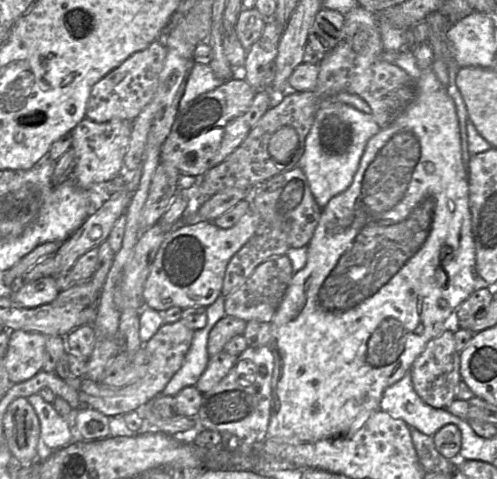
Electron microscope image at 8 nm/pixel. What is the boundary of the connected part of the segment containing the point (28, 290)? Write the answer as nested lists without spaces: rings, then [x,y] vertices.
[[[48,276],[25,282],[15,291],[12,291],[10,297],[23,307],[35,308],[53,302],[59,293],[56,277]]]

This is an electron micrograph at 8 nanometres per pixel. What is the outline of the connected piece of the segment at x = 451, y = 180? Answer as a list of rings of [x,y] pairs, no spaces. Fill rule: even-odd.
[[[427,68],[422,71],[422,74],[417,81],[416,97],[413,102],[388,127],[381,129],[368,141],[364,153],[361,157],[359,167],[353,177],[350,186],[344,192],[331,198],[327,205],[322,208],[319,222],[315,228],[311,240],[307,245],[307,260],[305,266],[293,273],[285,294],[275,314],[273,315],[273,318],[270,322],[270,340],[267,344],[273,354],[274,368],[271,379],[271,413],[266,438],[287,439],[287,442],[291,444],[299,444],[301,442],[315,442],[323,439],[333,439],[336,437],[345,436],[349,431],[352,431],[358,425],[359,420],[367,419],[367,417],[373,411],[380,409],[380,401],[384,390],[400,380],[408,371],[410,371],[414,360],[423,352],[426,344],[445,330],[444,322],[447,317],[475,291],[475,282],[478,276],[479,275],[477,274],[476,270],[475,245],[471,227],[471,212],[469,209],[468,173],[467,169],[464,167],[462,159],[461,134],[456,107],[454,100],[447,93],[446,86],[440,82],[432,68]]]

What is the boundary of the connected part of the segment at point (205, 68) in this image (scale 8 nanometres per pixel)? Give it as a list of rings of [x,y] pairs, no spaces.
[[[195,63],[189,73],[183,95],[179,101],[179,111],[200,95],[214,90],[224,83],[225,81],[215,76],[209,65]]]

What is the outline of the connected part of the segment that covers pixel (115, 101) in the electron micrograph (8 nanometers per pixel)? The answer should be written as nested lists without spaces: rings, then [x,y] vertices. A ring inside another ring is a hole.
[[[159,40],[129,56],[93,85],[86,105],[85,118],[96,123],[105,123],[114,119],[133,121],[152,99],[165,57],[166,47]]]

